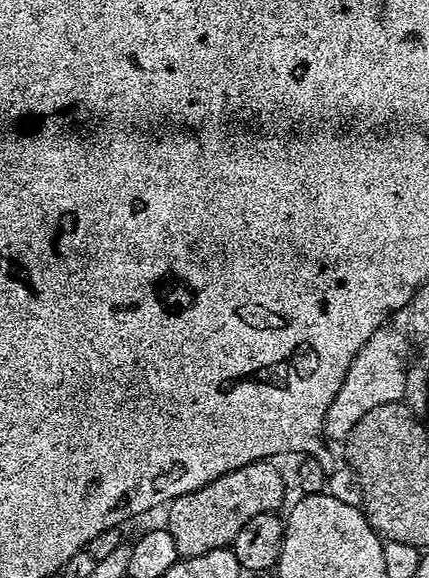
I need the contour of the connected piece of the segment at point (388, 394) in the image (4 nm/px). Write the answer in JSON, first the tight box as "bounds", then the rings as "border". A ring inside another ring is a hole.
{"bounds":[324,316,411,440],"border":[[[394,316],[376,329],[363,348],[357,350],[351,368],[344,377],[343,386],[339,388],[339,393],[332,401],[325,417],[324,435],[328,439],[331,437],[343,440],[349,434],[350,428],[372,408],[404,399],[409,338],[411,339],[411,331],[408,321],[404,317]]]}

